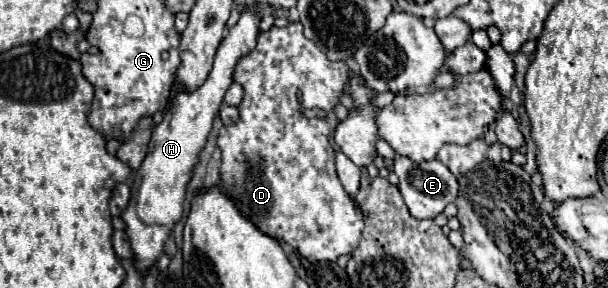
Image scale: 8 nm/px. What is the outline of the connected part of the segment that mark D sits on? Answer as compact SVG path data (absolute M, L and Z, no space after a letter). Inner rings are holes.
M290 23L282 29L272 27L258 35L256 47L238 59L234 67L234 81L244 87L244 99L240 103L240 121L220 129L218 147L222 151L220 187L236 201L246 217L250 217L260 231L270 237L284 239L310 263L336 261L340 255L348 255L360 243L364 227L360 209L346 195L334 167L334 149L330 135L334 133L338 119L334 105L344 91L350 77L350 69L344 61L330 61L312 41L302 33L302 23ZM300 109L322 109L326 117L306 117Z

